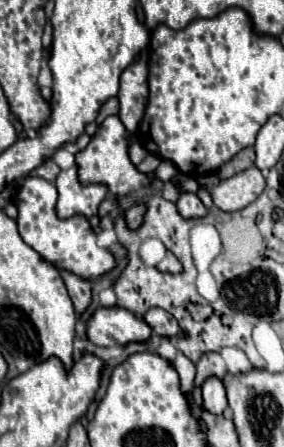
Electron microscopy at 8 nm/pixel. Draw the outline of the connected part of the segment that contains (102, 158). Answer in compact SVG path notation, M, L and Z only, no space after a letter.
M107 116L103 120L103 124L97 126L95 136L91 138L91 142L87 144L85 150L75 154L75 164L77 164L77 176L81 184L103 184L107 186L109 194L117 200L125 222L131 230L137 230L143 222L145 216L145 196L149 192L151 182L155 180L171 180L177 174L177 166L173 166L173 162L169 160L161 160L159 168L151 174L139 172L137 166L129 160L129 136L127 130L123 126L123 122L119 120L119 116Z

